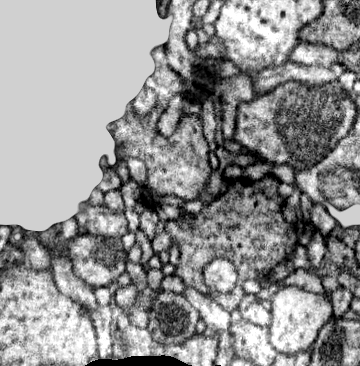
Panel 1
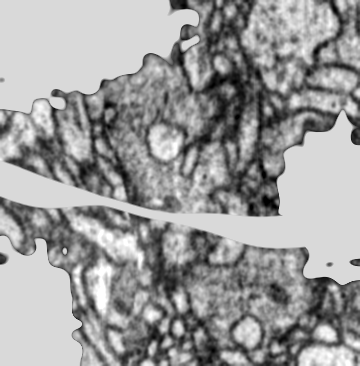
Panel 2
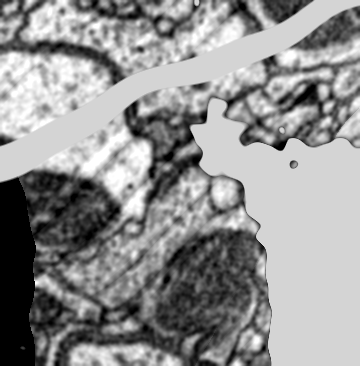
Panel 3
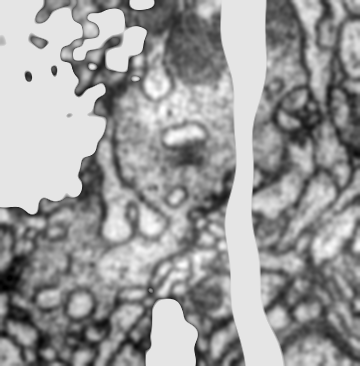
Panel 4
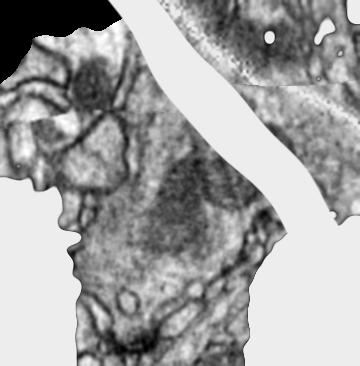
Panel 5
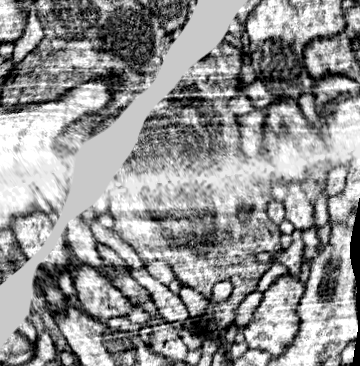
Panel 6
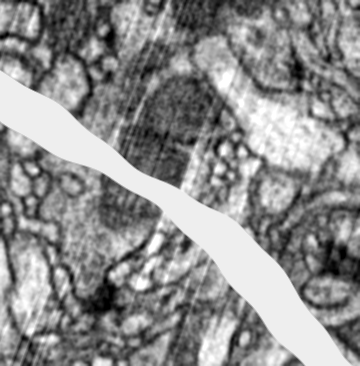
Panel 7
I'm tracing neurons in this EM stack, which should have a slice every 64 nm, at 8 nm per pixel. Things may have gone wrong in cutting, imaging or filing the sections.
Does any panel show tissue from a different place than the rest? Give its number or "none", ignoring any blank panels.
3

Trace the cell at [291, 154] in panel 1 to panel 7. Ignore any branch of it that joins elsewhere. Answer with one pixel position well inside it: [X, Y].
[62, 91]

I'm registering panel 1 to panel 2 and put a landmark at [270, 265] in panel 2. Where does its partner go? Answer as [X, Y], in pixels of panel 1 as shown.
[247, 206]

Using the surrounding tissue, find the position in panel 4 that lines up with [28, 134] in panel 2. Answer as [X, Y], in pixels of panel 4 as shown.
[339, 184]

